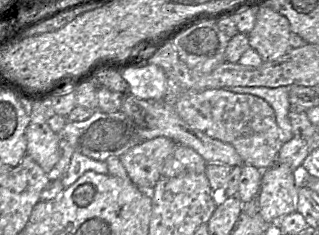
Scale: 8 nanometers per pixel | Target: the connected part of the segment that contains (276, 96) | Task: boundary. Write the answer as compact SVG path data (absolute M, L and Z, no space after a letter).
M237 86L224 87L223 89L237 94L250 94L265 100L274 110L277 125L281 129L283 143L294 137L289 119L289 112L291 109L289 103L289 86L277 88Z

